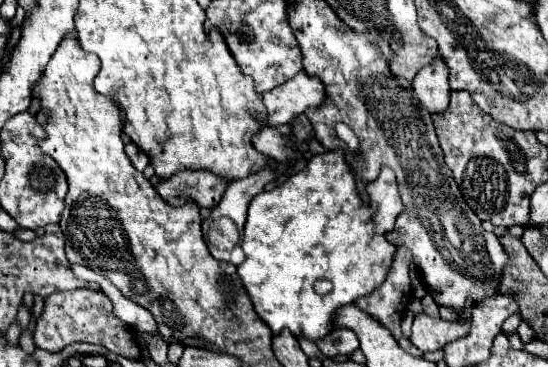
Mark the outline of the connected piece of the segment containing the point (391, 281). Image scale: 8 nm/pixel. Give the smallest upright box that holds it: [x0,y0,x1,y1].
[355,247,412,339]

